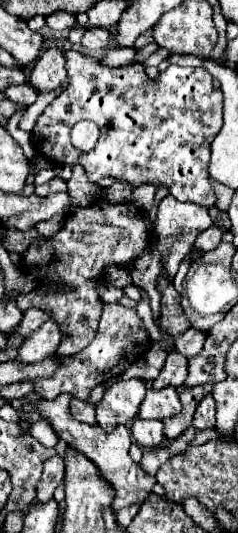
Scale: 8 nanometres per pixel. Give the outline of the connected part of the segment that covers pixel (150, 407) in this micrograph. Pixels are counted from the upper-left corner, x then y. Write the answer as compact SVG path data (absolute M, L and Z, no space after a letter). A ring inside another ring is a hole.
M163 387L159 391L149 389L145 395L145 401L139 407L139 417L141 419L165 419L165 417L173 417L181 411L181 403L179 403L179 395L177 389L171 387Z

